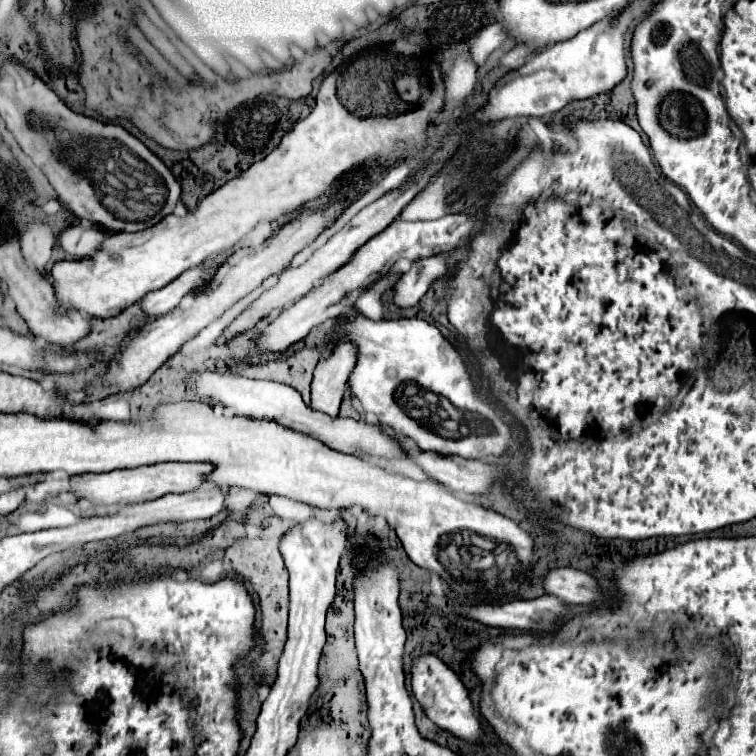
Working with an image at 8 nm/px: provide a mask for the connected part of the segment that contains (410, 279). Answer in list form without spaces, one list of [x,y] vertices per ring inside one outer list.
[[[434,255],[428,259],[414,261],[410,271],[404,273],[394,285],[394,305],[400,309],[414,307],[424,297],[430,283],[446,277],[448,273],[450,267],[444,255]]]

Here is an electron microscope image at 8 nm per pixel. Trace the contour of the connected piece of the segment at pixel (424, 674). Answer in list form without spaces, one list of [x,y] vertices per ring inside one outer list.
[[[420,655],[412,661],[412,691],[416,701],[422,705],[424,713],[428,715],[430,721],[434,721],[438,727],[450,731],[452,735],[466,739],[466,741],[478,741],[482,737],[482,727],[478,725],[478,717],[474,715],[470,697],[458,675],[446,667],[436,655]]]

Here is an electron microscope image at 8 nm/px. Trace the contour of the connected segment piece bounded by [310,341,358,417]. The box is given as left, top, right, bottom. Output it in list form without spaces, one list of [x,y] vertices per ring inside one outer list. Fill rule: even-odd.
[[[344,341],[336,345],[334,351],[318,363],[312,381],[312,409],[328,413],[330,417],[338,417],[338,407],[348,377],[356,365],[356,355],[356,347]]]

